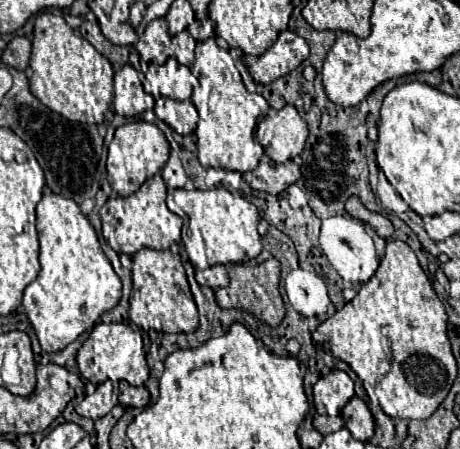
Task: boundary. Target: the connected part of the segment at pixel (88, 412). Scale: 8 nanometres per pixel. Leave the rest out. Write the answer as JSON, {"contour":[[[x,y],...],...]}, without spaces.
{"contour":[[[107,380],[106,383],[98,385],[92,395],[76,405],[76,413],[88,419],[100,419],[110,413],[114,405],[118,405],[118,395],[114,393],[112,381]]]}

